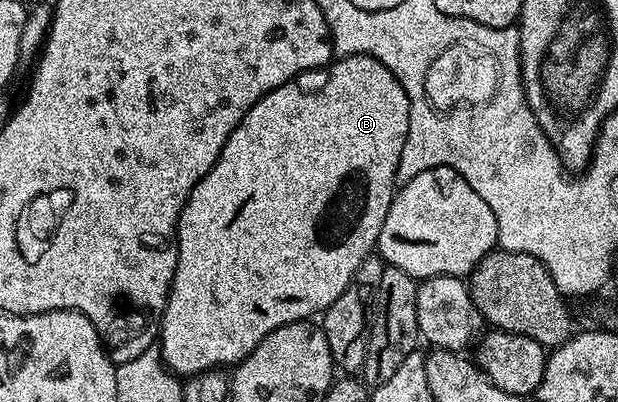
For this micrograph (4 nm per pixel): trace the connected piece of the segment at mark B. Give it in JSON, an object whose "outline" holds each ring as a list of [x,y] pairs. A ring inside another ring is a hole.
{"outline":[[[354,53],[351,57],[334,60],[328,75],[326,86],[321,90],[309,92],[290,83],[280,85],[278,89],[260,97],[235,127],[235,131],[231,131],[219,159],[211,171],[203,175],[181,208],[177,220],[175,275],[169,288],[169,297],[165,300],[165,310],[159,318],[159,352],[164,368],[170,374],[188,379],[225,367],[221,365],[237,366],[244,357],[251,355],[251,351],[255,351],[255,347],[259,347],[259,343],[263,343],[267,335],[271,335],[271,331],[312,318],[312,313],[320,314],[331,307],[331,303],[335,303],[335,299],[347,291],[347,283],[351,283],[355,271],[359,271],[359,263],[363,263],[363,259],[376,250],[379,231],[383,231],[383,219],[387,219],[387,211],[393,202],[399,155],[403,155],[403,143],[409,130],[409,100],[393,72],[367,53]]]}

